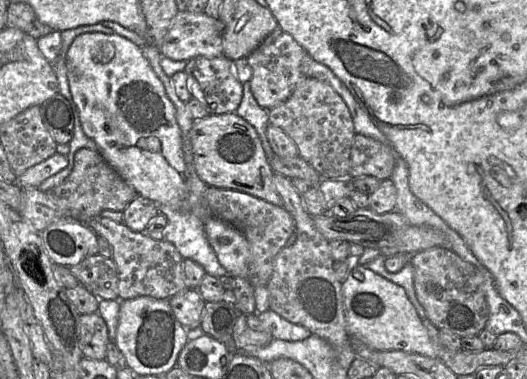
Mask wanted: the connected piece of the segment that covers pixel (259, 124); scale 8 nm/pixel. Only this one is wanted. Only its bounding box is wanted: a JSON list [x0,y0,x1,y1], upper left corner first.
[235,81,276,164]

